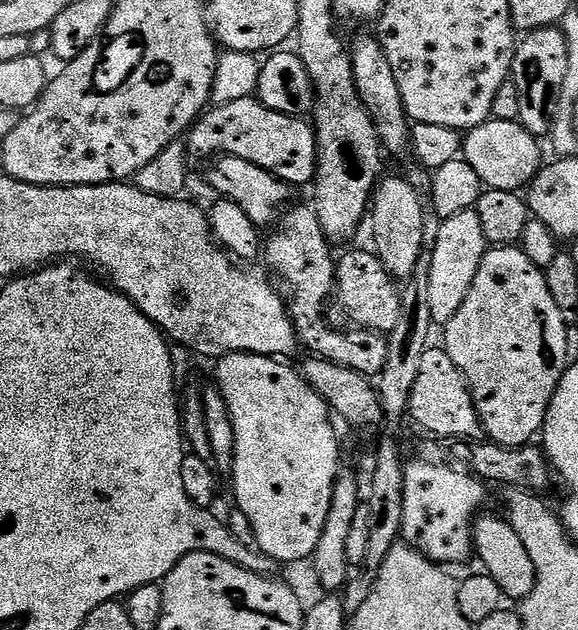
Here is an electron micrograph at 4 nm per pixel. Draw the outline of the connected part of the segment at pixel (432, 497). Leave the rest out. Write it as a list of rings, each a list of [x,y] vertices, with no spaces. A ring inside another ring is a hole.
[[[417,458],[405,467],[400,535],[403,543],[417,548],[428,560],[441,566],[453,566],[473,555],[472,529],[481,511],[479,508],[484,504],[485,485],[467,471],[455,472],[444,466]]]

